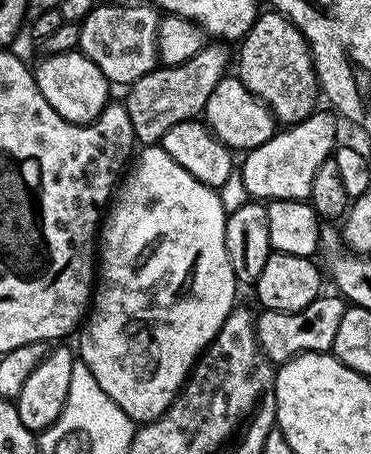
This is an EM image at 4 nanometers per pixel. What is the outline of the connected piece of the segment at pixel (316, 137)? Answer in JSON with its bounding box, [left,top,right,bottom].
[238,110,338,200]

